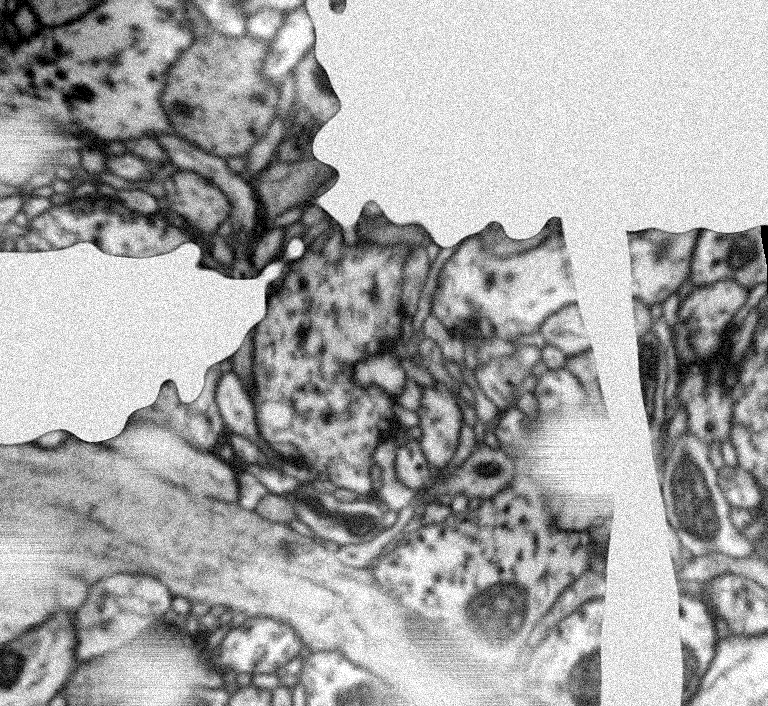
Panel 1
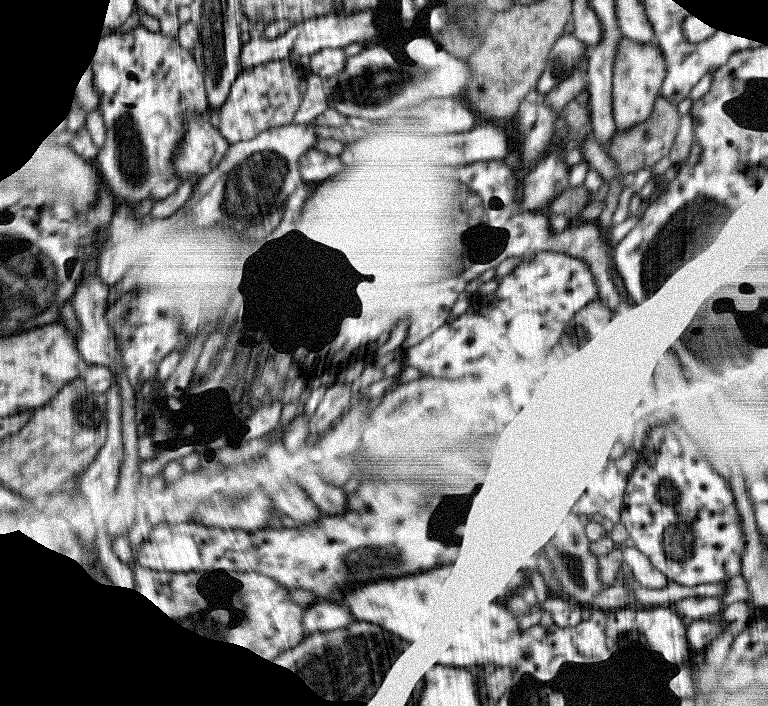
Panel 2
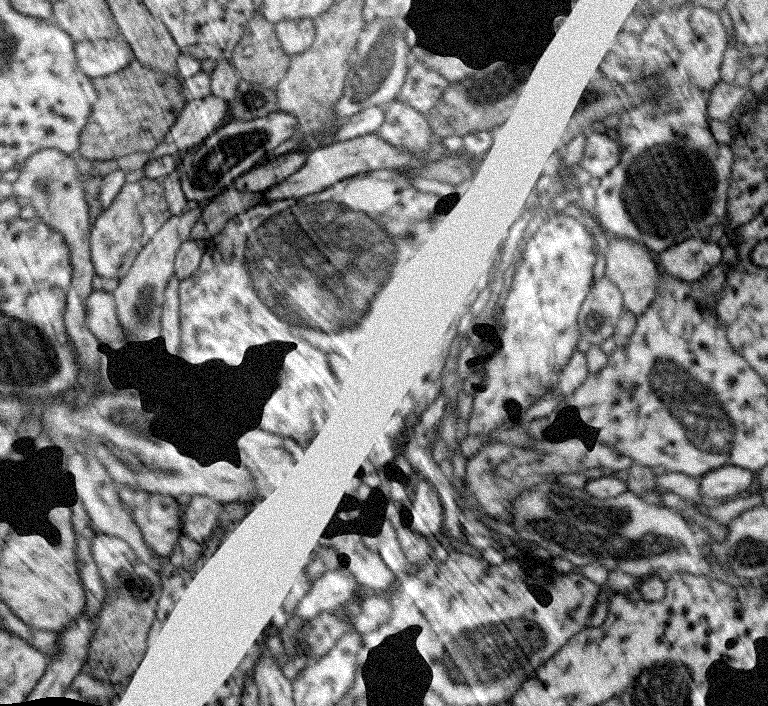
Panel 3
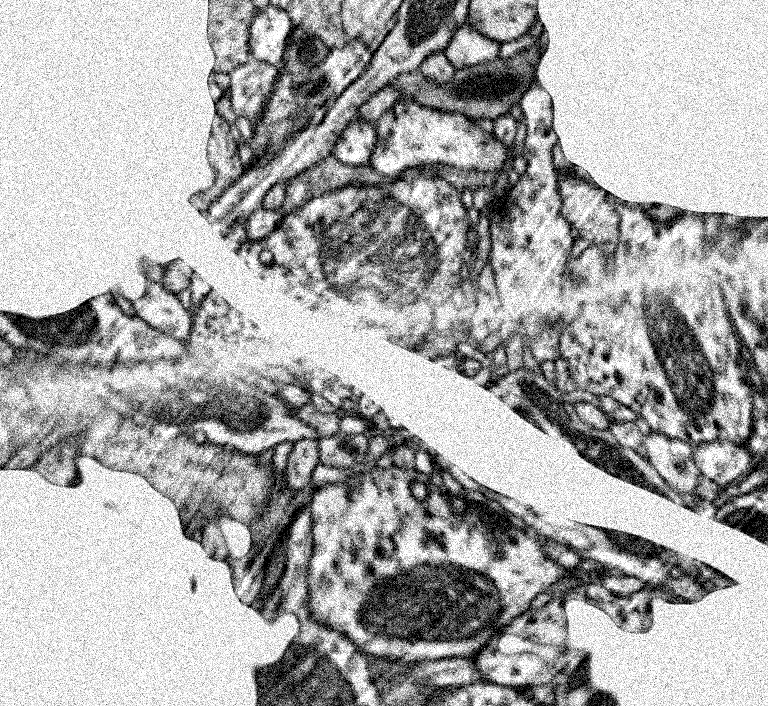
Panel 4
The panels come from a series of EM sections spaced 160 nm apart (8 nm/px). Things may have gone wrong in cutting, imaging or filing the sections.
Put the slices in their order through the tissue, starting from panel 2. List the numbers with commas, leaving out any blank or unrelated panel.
2, 3, 4, 1

